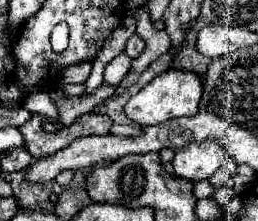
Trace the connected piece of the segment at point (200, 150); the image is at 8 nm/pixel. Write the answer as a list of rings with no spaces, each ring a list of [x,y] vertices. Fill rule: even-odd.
[[[203,140],[203,142],[191,142],[185,148],[179,148],[173,158],[175,174],[199,182],[209,178],[219,170],[219,166],[227,158],[227,148],[219,144],[219,140]]]

